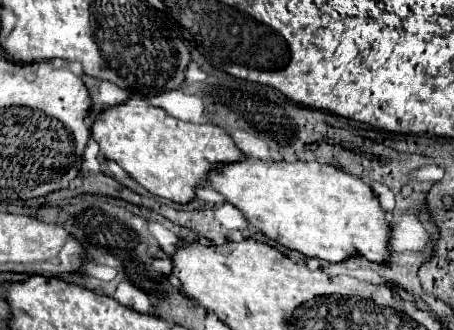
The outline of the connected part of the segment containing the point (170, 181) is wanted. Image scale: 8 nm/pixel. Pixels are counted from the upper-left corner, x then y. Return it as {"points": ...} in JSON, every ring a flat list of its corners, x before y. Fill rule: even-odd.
{"points":[[129,96,125,102,117,106,107,106,91,126,91,140,101,146,105,158,115,160,127,174,131,174,143,188,147,188,155,196,169,198,173,202,189,202,195,196,195,188,205,182,205,174,221,164,231,164,241,160,241,150,235,148,231,136,213,124,193,124,183,122,169,116,163,108,151,106,141,96]]}

